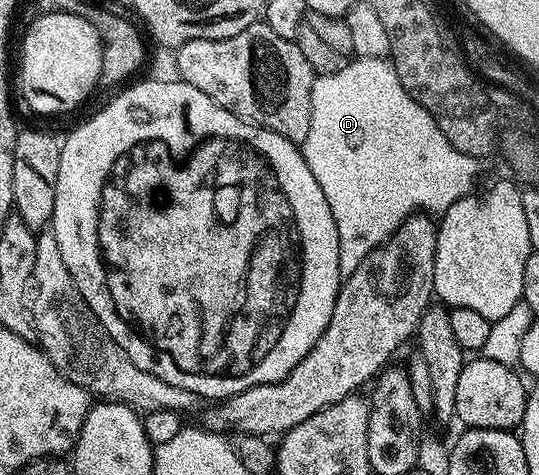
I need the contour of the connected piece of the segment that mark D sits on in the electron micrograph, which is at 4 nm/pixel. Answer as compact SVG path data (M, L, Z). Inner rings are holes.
M360 57L352 59L341 71L336 73L325 73L316 76L311 88L311 118L309 119L309 135L301 142L303 158L309 163L309 171L313 171L313 179L321 186L321 192L325 194L325 203L329 203L329 211L333 211L333 223L337 223L337 239L339 240L339 272L344 278L353 275L357 267L361 267L364 259L375 252L380 245L384 245L397 231L401 223L405 223L408 217L414 217L420 211L427 215L441 215L457 199L468 196L475 185L475 176L479 173L480 162L474 157L457 151L449 139L437 127L437 123L411 96L405 91L401 79L395 74L395 66L390 60L381 57Z

